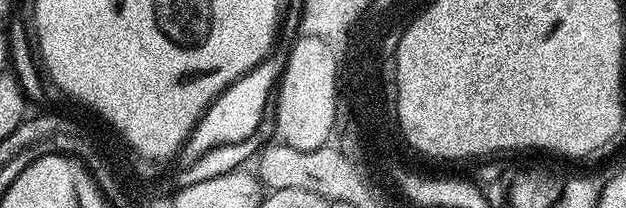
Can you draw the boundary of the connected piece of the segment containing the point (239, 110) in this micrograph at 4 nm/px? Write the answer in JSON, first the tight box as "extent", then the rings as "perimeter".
{"extent":[181,44,289,160],"perimeter":[[[277,44],[272,52],[260,64],[254,66],[245,77],[240,77],[220,97],[212,102],[203,117],[192,130],[188,140],[184,142],[181,157],[193,160],[199,153],[216,148],[216,141],[240,141],[244,133],[252,133],[262,119],[266,99],[277,88],[284,75],[284,66],[288,64],[289,46]]]}

